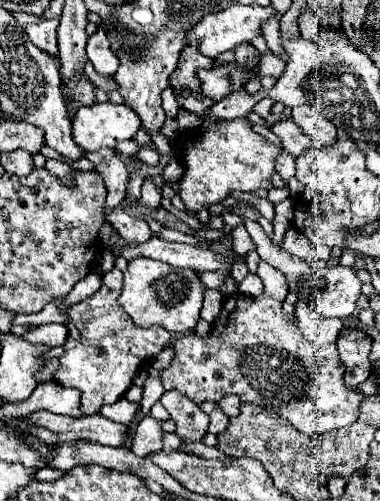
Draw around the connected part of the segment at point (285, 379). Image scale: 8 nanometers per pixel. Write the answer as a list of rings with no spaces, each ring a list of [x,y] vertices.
[[[260,262],[258,274],[264,282],[262,296],[252,298],[244,294],[234,294],[224,298],[220,314],[216,316],[208,336],[196,336],[194,332],[188,332],[186,336],[174,342],[172,348],[176,356],[172,364],[162,372],[164,390],[166,392],[178,390],[196,404],[202,404],[206,400],[220,402],[226,394],[236,394],[242,402],[258,404],[268,412],[276,412],[288,418],[296,430],[308,436],[352,424],[358,418],[358,406],[362,402],[362,396],[358,390],[348,390],[344,386],[346,368],[338,356],[336,346],[334,344],[316,346],[308,342],[296,326],[286,322],[282,312],[282,296],[286,296],[286,280],[282,272],[270,268],[270,264],[266,262]]]

